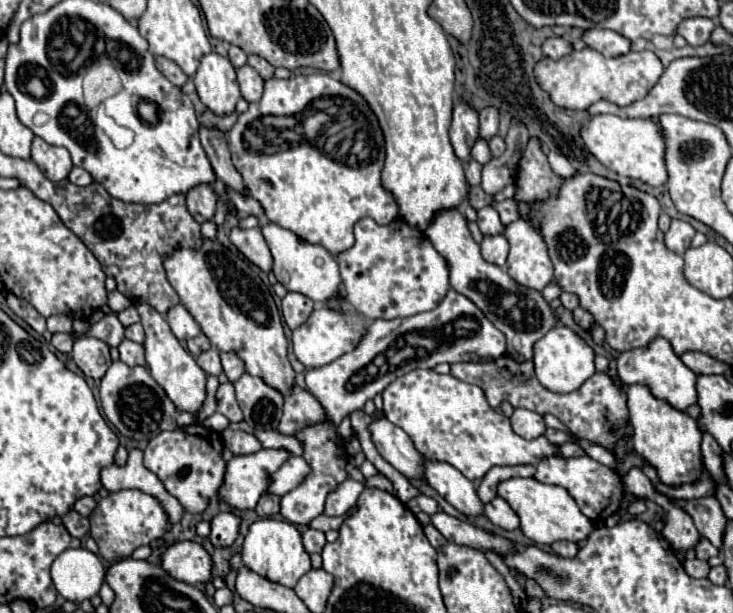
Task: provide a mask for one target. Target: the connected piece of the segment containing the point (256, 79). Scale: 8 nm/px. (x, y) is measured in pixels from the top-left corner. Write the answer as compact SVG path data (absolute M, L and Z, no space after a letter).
M241 66L237 68L237 80L239 80L239 88L241 94L247 102L257 102L263 94L263 78L249 66Z

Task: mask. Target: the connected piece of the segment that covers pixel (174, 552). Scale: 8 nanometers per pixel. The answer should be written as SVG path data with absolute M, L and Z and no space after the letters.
M183 540L171 544L163 554L163 564L173 578L189 584L201 584L213 576L211 554L193 540Z

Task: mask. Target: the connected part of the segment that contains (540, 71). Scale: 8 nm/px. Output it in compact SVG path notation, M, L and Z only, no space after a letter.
M585 48L585 50L573 50L561 60L543 58L535 66L537 82L541 82L541 88L549 92L551 100L561 108L575 108L585 110L593 102L605 98L619 106L629 106L641 98L657 84L659 76L663 74L663 64L651 50L643 52L627 52L615 58L605 58L597 50Z

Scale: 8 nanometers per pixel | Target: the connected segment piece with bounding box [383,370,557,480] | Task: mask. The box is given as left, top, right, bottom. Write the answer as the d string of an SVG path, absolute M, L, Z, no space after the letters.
M413 370L383 390L383 412L389 422L403 428L415 448L429 462L447 462L469 480L483 478L493 466L531 464L557 454L545 436L525 440L511 430L510 419L495 412L479 386L461 382L433 370Z

